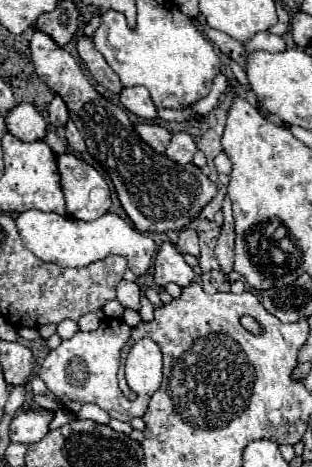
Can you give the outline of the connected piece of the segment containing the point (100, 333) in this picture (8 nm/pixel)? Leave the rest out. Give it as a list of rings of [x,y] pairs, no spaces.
[[[105,319],[105,327],[99,327],[89,333],[75,333],[71,339],[63,341],[57,349],[49,351],[47,359],[39,369],[39,377],[45,381],[47,389],[59,397],[62,406],[70,412],[77,413],[81,405],[93,403],[107,411],[111,419],[131,421],[143,417],[147,405],[129,401],[123,397],[117,387],[117,371],[121,365],[121,349],[131,337],[131,327],[119,319]]]

